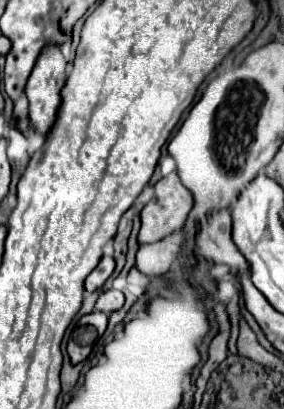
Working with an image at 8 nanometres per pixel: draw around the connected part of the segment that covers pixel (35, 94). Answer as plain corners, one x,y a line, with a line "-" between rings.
46,44
26,84
26,94
30,100
28,116
34,128
42,134
46,134
54,124
56,110
60,106
60,90
64,82
66,82
66,60
62,56
60,44

